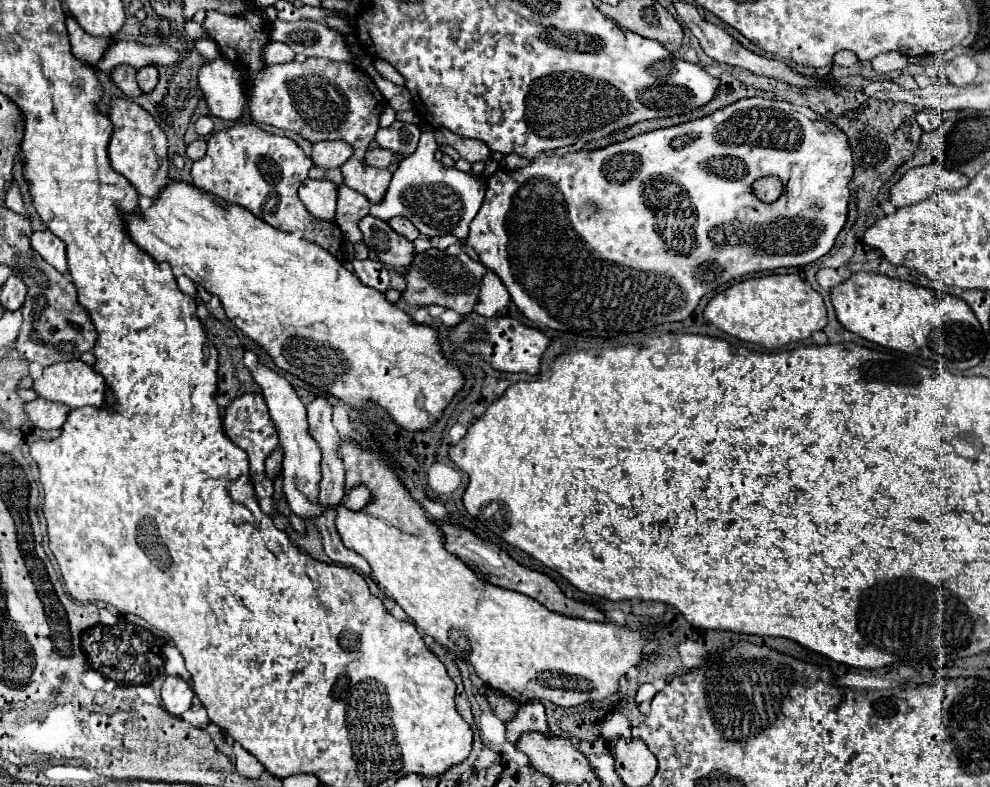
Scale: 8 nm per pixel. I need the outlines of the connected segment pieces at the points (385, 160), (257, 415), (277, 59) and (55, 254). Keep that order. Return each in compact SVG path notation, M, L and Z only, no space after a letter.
M376 147L376 149L368 151L364 159L366 159L366 165L370 165L370 167L388 167L392 163L392 153Z
M246 393L242 397L236 397L224 411L222 417L222 427L228 439L246 451L248 461L250 461L250 473L264 473L264 459L278 447L278 433L276 427L268 415L264 397L258 393Z
M272 41L270 47L264 49L264 63L266 65L274 65L274 63L286 63L294 59L294 51L278 41Z
M36 231L32 235L32 249L42 259L46 259L56 271L68 273L68 265L66 265L66 245L54 233Z

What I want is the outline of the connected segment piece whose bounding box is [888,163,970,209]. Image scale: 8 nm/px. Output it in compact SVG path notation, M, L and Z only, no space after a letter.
M928 163L906 171L902 179L890 187L888 199L896 209L900 209L900 207L918 203L920 199L926 199L938 191L962 189L968 183L970 179L960 171L954 171L954 169L948 171L938 163Z

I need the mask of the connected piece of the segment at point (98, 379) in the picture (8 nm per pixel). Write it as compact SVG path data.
M76 359L76 361L56 363L56 365L50 365L48 369L44 369L42 377L34 381L34 391L38 393L38 397L44 397L48 401L64 403L70 409L78 409L78 407L86 407L86 405L90 405L90 407L104 407L106 381L90 365L86 365L84 361Z

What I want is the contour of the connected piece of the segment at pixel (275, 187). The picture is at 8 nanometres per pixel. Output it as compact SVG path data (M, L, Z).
M246 109L242 119L236 121L234 127L230 127L226 131L220 131L220 133L216 133L208 139L206 157L192 165L192 179L194 179L194 187L198 187L202 191L208 191L208 193L220 197L226 203L240 205L240 207L248 209L258 219L266 221L268 225L272 225L280 231L288 231L288 233L298 231L306 241L324 247L338 261L344 261L342 247L344 247L346 239L344 239L344 233L340 231L340 227L334 221L322 221L322 219L312 217L298 199L298 187L308 177L310 167L312 167L312 161L302 153L302 149L292 139L282 137L282 135L270 135L270 133L258 129L250 119L250 111Z

